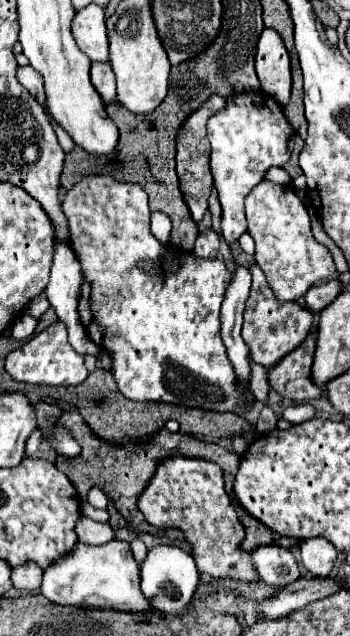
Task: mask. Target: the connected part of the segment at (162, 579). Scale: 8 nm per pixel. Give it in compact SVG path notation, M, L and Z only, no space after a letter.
M155 545L147 551L145 561L141 563L141 593L149 601L149 605L161 613L173 613L173 615L181 613L191 601L197 581L199 573L193 557L181 551L179 547Z

